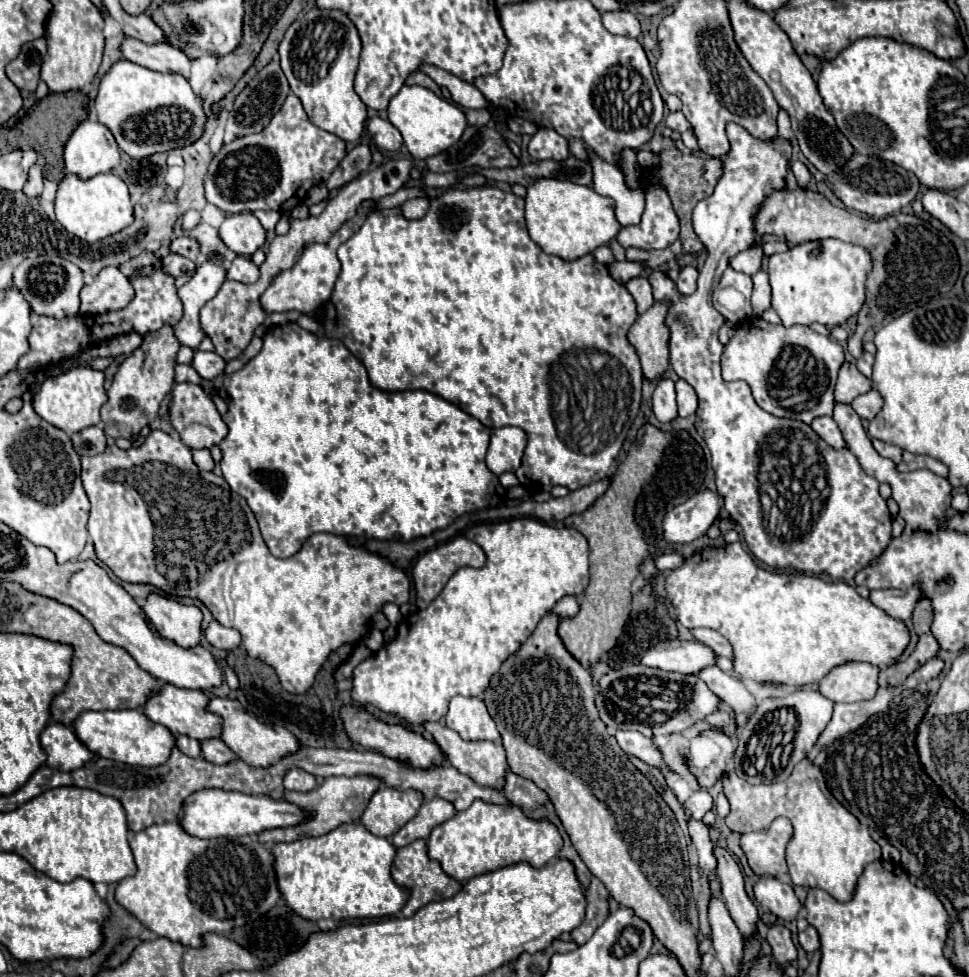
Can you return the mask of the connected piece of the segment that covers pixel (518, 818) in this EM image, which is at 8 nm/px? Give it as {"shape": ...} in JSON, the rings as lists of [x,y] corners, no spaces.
{"shape":[[[474,800],[468,810],[456,812],[454,818],[434,828],[428,838],[428,854],[442,864],[448,876],[460,882],[518,862],[540,868],[556,858],[560,848],[562,836],[550,820],[528,818],[522,808],[514,804],[492,804],[484,800]]]}

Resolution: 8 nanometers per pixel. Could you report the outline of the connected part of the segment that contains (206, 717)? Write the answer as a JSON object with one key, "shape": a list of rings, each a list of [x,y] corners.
{"shape":[[[164,682],[142,706],[142,712],[148,716],[148,720],[166,726],[172,734],[186,734],[190,738],[200,740],[200,736],[220,736],[220,716],[206,710],[208,696],[200,690],[186,690],[178,688],[174,684]]]}

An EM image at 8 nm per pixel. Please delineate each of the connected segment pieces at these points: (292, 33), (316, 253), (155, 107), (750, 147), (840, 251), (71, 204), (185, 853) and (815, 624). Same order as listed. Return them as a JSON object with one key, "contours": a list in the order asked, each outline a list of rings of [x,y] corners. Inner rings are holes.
{"contours":[[[[314,8],[302,14],[284,34],[280,42],[282,70],[292,92],[302,100],[312,124],[340,136],[346,142],[356,142],[366,124],[366,104],[354,92],[354,76],[360,58],[360,36],[352,20],[342,10]]],[[[374,202],[362,204],[358,208],[358,214],[348,220],[348,224],[342,224],[342,228],[336,232],[336,236],[332,236],[332,240],[328,244],[310,244],[304,254],[300,256],[300,260],[294,264],[294,268],[290,270],[282,270],[274,276],[274,280],[270,282],[270,286],[264,290],[264,294],[260,296],[260,308],[264,312],[302,312],[302,314],[310,314],[316,308],[320,308],[320,304],[324,304],[324,300],[328,300],[328,296],[332,294],[336,276],[340,274],[340,262],[336,260],[336,248],[346,242],[356,230],[360,230],[360,226],[364,224],[368,212],[374,210]]],[[[118,60],[102,76],[94,110],[98,122],[114,134],[120,150],[134,160],[194,144],[202,136],[208,120],[204,98],[194,94],[182,74],[154,72],[130,60]]],[[[728,124],[726,132],[732,148],[724,160],[724,176],[718,180],[714,194],[696,204],[692,224],[706,248],[728,248],[730,260],[738,252],[760,242],[760,236],[754,230],[754,216],[772,190],[786,186],[792,144],[780,136],[774,140],[752,138],[738,124]]],[[[834,238],[794,246],[784,254],[768,258],[772,308],[784,326],[808,326],[812,322],[820,322],[826,328],[840,326],[860,312],[864,304],[864,282],[870,270],[872,260],[862,246],[844,244]]],[[[112,172],[98,174],[90,180],[80,180],[78,176],[68,174],[58,186],[56,218],[68,232],[78,236],[80,240],[96,242],[130,226],[134,222],[134,206],[130,202],[126,182]]],[[[164,822],[134,834],[130,840],[130,848],[134,852],[138,872],[118,884],[116,900],[152,932],[184,946],[202,948],[202,936],[206,932],[230,934],[234,928],[258,920],[282,900],[276,884],[274,854],[254,836],[202,840],[184,832],[180,822]]],[[[732,542],[732,544],[724,544],[720,548],[706,548],[706,550],[700,550],[696,554],[692,554],[684,566],[688,566],[692,570],[692,576],[678,576],[682,570],[672,570],[670,576],[666,578],[666,596],[670,600],[670,604],[674,606],[676,610],[676,618],[682,626],[686,628],[696,628],[696,626],[706,626],[706,628],[712,628],[716,632],[720,632],[730,644],[732,644],[732,650],[734,650],[734,656],[732,656],[732,664],[734,664],[734,672],[738,674],[740,680],[754,680],[758,684],[782,684],[782,686],[806,686],[806,684],[812,684],[812,682],[820,682],[828,670],[832,670],[836,664],[844,664],[844,660],[864,660],[864,662],[870,662],[870,664],[876,664],[876,666],[888,666],[892,664],[892,660],[898,660],[900,654],[906,650],[908,642],[910,642],[910,634],[908,634],[908,628],[904,626],[904,622],[896,620],[896,618],[890,618],[884,610],[880,610],[878,606],[874,606],[870,600],[862,598],[852,586],[848,586],[846,582],[824,582],[822,578],[818,576],[810,576],[810,574],[778,574],[778,572],[772,572],[772,570],[766,570],[766,568],[760,568],[756,566],[754,558],[744,550],[744,546],[740,542]]]]}

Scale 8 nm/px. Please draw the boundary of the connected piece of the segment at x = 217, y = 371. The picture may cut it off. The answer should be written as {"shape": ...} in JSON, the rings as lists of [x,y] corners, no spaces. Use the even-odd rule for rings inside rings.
{"shape":[[[198,350],[198,352],[194,354],[192,368],[194,368],[202,378],[214,380],[214,378],[218,378],[218,376],[224,374],[226,362],[224,362],[216,352],[202,352],[202,350]]]}

